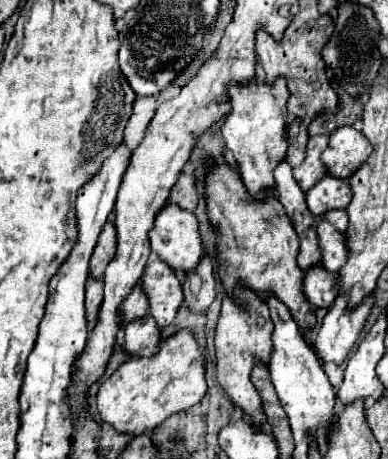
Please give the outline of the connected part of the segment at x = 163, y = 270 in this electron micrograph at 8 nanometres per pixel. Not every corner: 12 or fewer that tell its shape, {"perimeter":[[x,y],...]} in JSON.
{"perimeter":[[161,259],[149,261],[143,289],[159,327],[183,305],[179,277]]}

